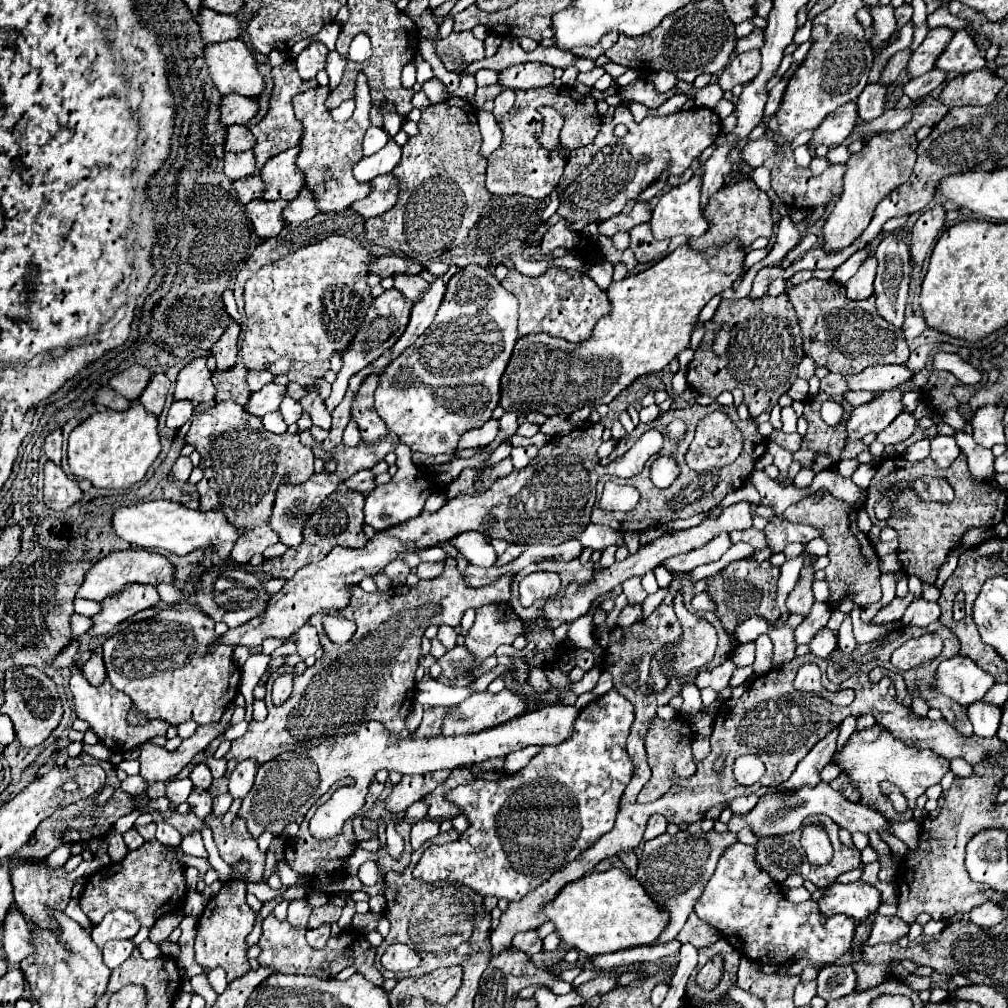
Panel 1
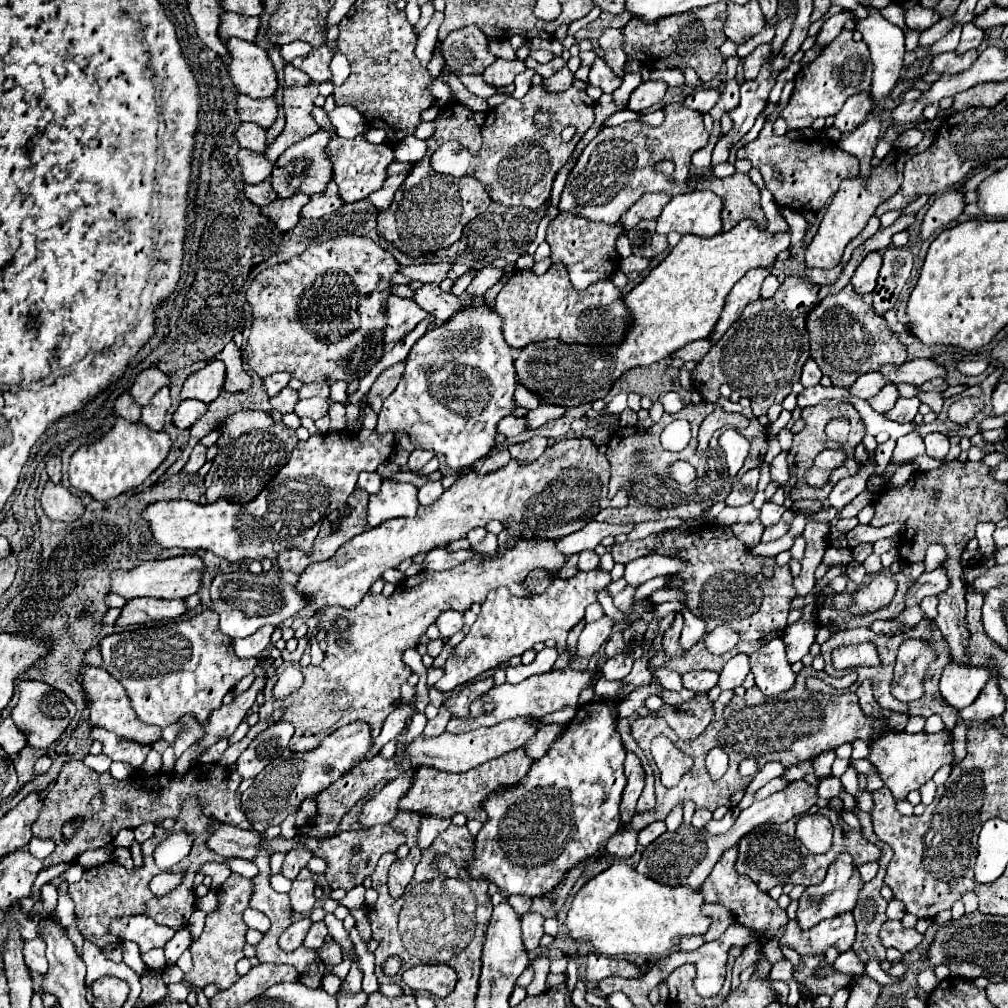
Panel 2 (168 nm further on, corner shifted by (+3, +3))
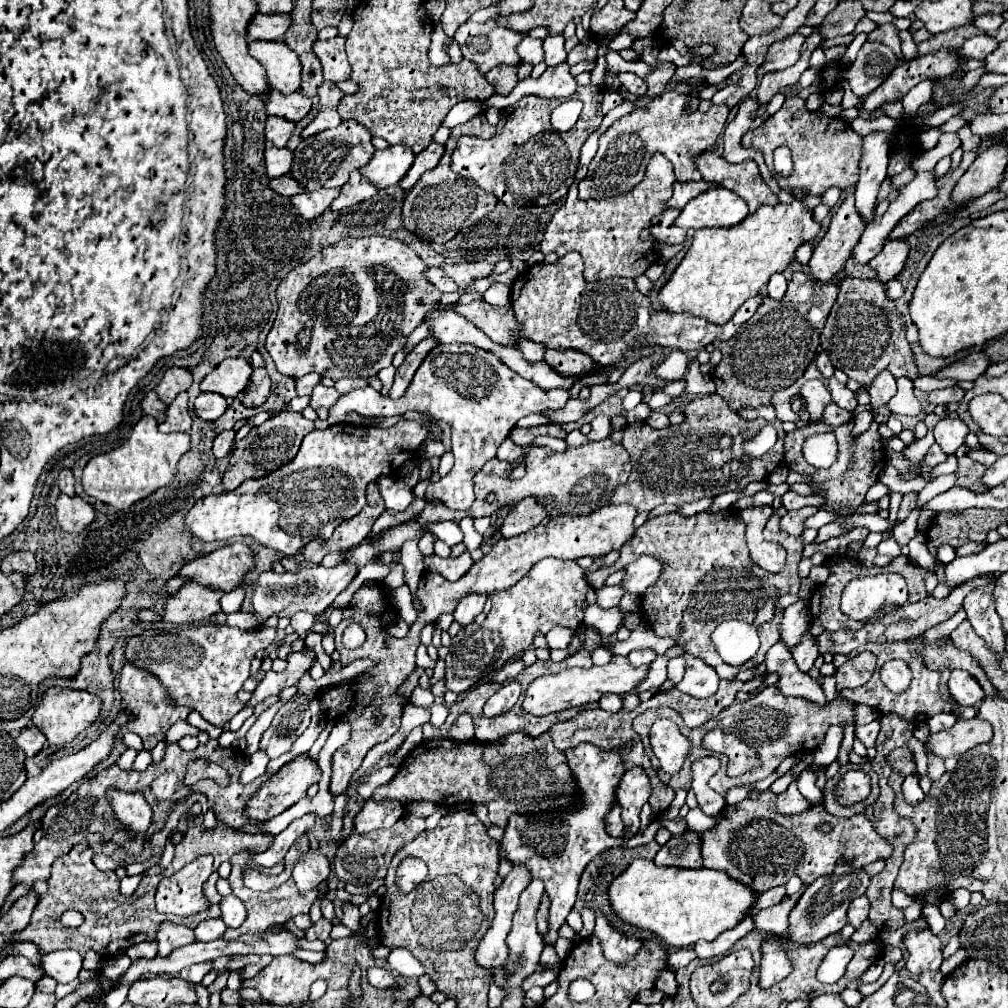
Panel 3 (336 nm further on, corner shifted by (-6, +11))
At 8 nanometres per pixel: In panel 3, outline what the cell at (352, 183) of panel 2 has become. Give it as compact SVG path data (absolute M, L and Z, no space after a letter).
M389 146L385 150L375 150L371 160L359 168L361 176L365 176L375 188L387 188L397 184L411 168L415 154L405 146Z

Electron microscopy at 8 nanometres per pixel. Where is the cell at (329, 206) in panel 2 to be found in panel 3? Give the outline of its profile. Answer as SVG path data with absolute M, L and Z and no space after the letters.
M351 172L349 182L341 188L341 194L331 202L331 210L345 210L353 204L359 204L363 200L369 200L371 196L375 196L377 188L369 184L369 180L363 180L363 176L359 176L359 172Z

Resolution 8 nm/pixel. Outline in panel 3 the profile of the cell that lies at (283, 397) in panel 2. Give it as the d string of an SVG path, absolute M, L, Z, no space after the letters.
M317 384L317 386L313 388L313 394L311 394L311 402L309 402L309 406L315 408L315 410L317 410L319 406L329 408L339 396L341 396L341 394L339 394L335 388L327 388L327 386L323 386L323 384Z

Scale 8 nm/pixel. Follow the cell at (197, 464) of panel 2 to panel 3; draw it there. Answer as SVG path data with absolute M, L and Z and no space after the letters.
M225 430L225 432L215 436L215 440L213 440L213 454L215 454L215 458L225 458L227 456L227 452L229 452L229 448L233 444L233 438L235 438L233 430Z

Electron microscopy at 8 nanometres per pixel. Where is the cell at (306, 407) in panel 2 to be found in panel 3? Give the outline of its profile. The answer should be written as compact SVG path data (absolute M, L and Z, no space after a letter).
M437 344L437 348L433 348L421 362L407 392L401 398L393 400L382 396L371 386L351 390L329 408L327 422L341 424L345 422L347 412L357 412L361 416L403 416L409 410L429 414L435 422L447 422L453 432L451 452L455 456L455 466L445 478L427 486L425 496L427 500L439 500L453 510L467 510L475 500L475 472L483 468L487 460L495 458L497 448L511 434L517 420L545 408L561 408L567 400L567 390L543 390L535 386L513 372L489 350L477 348L473 344Z

